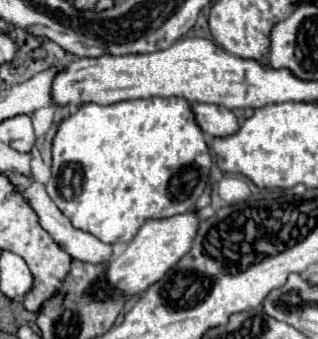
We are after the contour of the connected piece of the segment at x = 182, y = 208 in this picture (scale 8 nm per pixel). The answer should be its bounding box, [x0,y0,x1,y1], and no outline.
[46,97,212,243]

